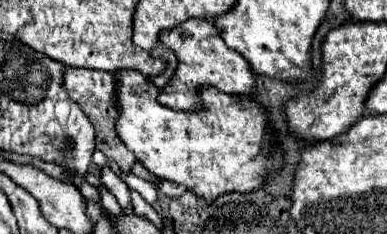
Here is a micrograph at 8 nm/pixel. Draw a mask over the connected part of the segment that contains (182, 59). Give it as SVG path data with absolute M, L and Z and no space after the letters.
M191 18L171 30L161 32L159 40L177 56L177 68L171 80L159 90L159 104L173 110L197 110L197 86L215 86L219 92L227 94L249 94L255 90L255 74L251 72L251 66L243 56L225 46L217 28L209 20Z

